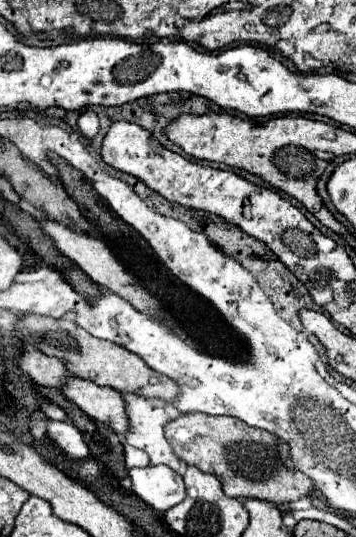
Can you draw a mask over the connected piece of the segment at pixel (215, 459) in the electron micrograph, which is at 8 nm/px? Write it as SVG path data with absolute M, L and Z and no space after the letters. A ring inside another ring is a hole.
M182 414L166 424L166 438L170 440L178 458L188 460L202 472L222 476L228 496L234 498L262 498L274 504L286 504L306 498L314 490L312 478L298 472L290 458L290 448L278 436L252 428L232 416Z

